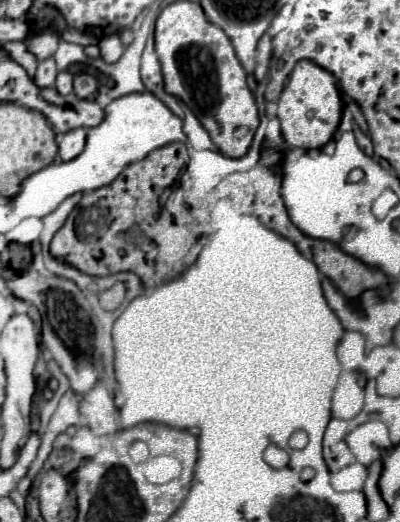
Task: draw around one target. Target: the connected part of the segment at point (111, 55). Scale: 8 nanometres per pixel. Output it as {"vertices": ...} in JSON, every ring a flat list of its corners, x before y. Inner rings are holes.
{"vertices":[[118,34,106,36,104,40,100,40,98,46,100,46,100,50,102,50,102,58,104,58,106,62,116,62,116,60,122,56,122,50,124,50,124,46,122,46]]}

